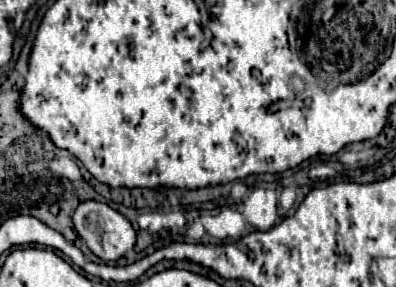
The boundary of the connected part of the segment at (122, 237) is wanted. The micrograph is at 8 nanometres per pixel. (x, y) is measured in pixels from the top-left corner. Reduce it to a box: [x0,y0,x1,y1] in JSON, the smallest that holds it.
[73,201,137,261]

